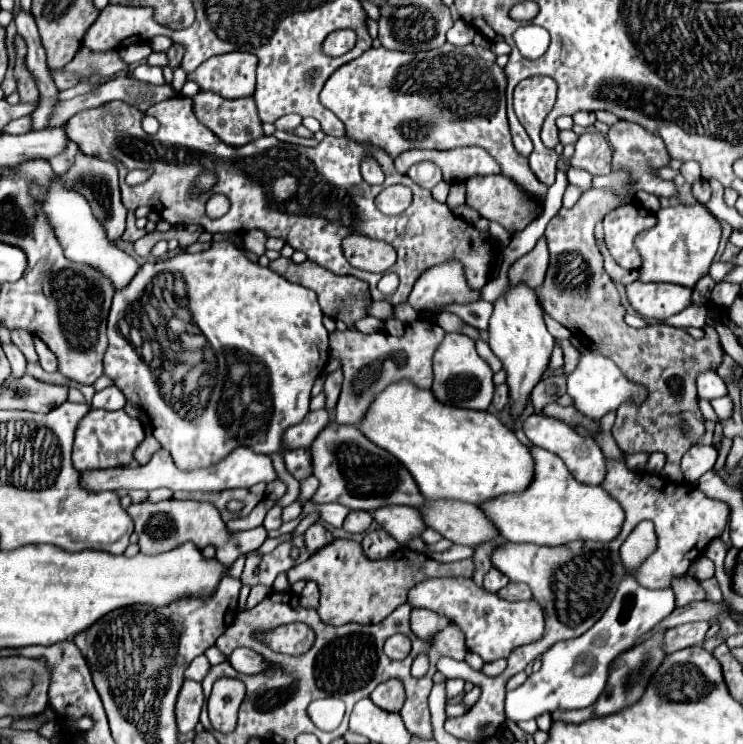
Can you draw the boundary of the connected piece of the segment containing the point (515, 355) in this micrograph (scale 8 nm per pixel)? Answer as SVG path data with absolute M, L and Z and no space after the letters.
M508 285L506 293L500 295L494 301L494 313L490 317L490 349L494 355L502 361L502 367L508 375L508 387L510 387L510 399L514 405L514 415L520 415L526 399L530 397L534 385L544 375L550 353L554 349L554 339L550 337L546 323L544 323L544 311L538 301L538 295L528 285Z

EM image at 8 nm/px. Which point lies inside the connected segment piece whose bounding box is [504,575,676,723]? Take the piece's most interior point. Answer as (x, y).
(574, 672)

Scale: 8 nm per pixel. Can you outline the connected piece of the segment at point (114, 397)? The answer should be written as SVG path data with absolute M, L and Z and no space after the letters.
M110 385L102 391L98 391L92 399L92 407L94 409L106 409L106 411L118 411L126 405L126 397L124 393L116 387L116 385Z

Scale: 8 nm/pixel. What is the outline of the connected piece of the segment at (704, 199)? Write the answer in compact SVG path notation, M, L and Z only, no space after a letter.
M696 181L694 185L692 185L692 195L696 197L696 201L698 203L708 203L708 199L710 199L710 185L706 183L706 181Z

